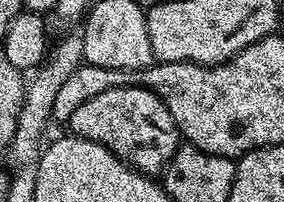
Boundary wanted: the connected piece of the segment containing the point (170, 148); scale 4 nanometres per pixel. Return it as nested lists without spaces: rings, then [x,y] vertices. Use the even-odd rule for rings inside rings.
[[[145,86],[106,89],[106,93],[98,93],[98,97],[90,97],[90,101],[82,101],[82,106],[73,113],[66,127],[79,139],[101,143],[106,149],[110,149],[110,153],[124,160],[128,166],[136,168],[149,177],[159,176],[163,172],[170,157],[182,143],[180,130],[176,127],[174,117],[170,117],[170,109],[166,109],[166,105],[156,96],[155,91]]]

